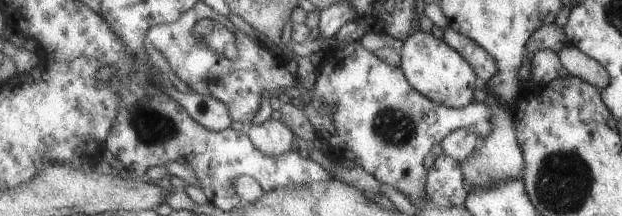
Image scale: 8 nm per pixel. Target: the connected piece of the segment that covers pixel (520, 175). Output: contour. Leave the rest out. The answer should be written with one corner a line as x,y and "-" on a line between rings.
489,82
484,83
479,94
486,105
490,107
492,131
486,137
482,137
480,145
468,157
468,163
462,163
466,182
470,184
472,189
476,189
476,187
488,189
488,187
498,187
498,185
502,185
504,181
510,181
510,179
524,179
526,159
518,138
514,105
506,103
502,97
498,97
498,91
494,91

